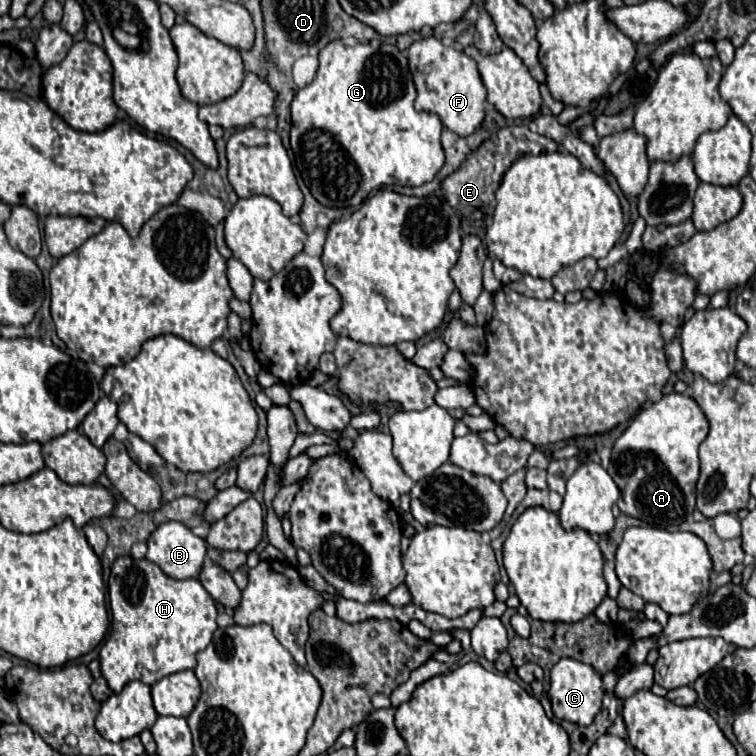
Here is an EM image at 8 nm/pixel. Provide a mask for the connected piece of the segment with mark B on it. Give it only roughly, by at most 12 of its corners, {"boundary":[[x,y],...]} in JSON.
{"boundary":[[181,522],[161,524],[147,558],[167,576],[195,578],[207,544]]}

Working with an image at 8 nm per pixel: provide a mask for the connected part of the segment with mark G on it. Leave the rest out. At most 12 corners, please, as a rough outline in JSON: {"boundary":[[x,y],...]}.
{"boundary":[[333,40],[291,104],[323,206],[421,186],[443,124],[407,54]]}

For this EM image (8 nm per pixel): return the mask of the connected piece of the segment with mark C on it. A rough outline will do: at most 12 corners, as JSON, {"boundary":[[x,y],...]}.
{"boundary":[[561,658],[551,670],[553,714],[589,726],[603,684],[593,666]]}

